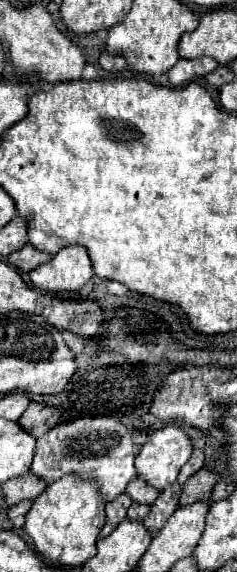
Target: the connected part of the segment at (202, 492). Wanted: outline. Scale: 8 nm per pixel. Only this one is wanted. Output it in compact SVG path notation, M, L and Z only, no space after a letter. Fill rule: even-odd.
M200 469L186 481L182 497L180 497L180 505L192 505L196 501L210 501L216 481L218 481L216 473L208 469Z

